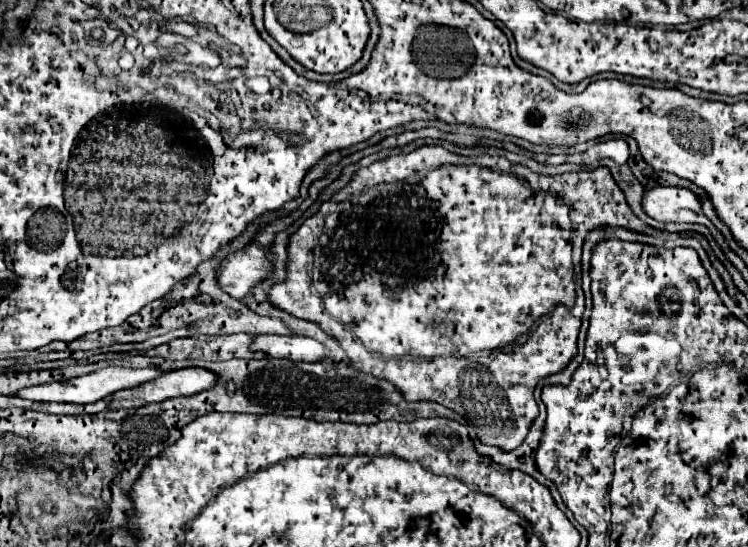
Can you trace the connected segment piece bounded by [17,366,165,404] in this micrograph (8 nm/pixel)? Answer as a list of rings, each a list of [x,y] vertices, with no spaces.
[[[109,366],[109,368],[103,368],[103,370],[97,370],[93,374],[87,374],[87,376],[79,376],[79,378],[71,378],[71,380],[65,380],[65,382],[51,382],[51,384],[43,384],[43,386],[31,386],[31,388],[23,388],[17,392],[17,396],[21,398],[29,398],[29,400],[43,400],[43,402],[73,402],[73,404],[91,404],[91,402],[97,402],[113,392],[119,392],[119,390],[125,390],[125,388],[135,388],[139,384],[145,384],[145,382],[151,382],[155,378],[159,378],[161,374],[165,374],[165,370],[159,370],[159,368],[143,368],[143,370],[129,370],[129,368],[115,368],[115,366]]]

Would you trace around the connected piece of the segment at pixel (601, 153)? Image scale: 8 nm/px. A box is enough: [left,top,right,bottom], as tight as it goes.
[585,138,629,164]

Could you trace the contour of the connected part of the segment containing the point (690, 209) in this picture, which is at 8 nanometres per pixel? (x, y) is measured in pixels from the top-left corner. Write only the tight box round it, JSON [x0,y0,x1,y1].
[643,186,727,248]

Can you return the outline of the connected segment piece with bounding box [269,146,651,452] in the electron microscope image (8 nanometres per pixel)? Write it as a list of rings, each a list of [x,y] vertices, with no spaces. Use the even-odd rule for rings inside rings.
[[[422,146],[422,147],[420,147],[420,148],[417,148],[417,150],[413,150],[413,151],[412,151],[412,152],[410,152],[410,153],[408,153],[408,154],[406,154],[406,155],[402,155],[402,154],[399,154],[399,155],[397,155],[397,156],[390,156],[390,157],[389,157],[389,158],[385,158],[385,160],[380,160],[380,161],[377,161],[377,162],[374,162],[374,163],[373,163],[373,164],[371,164],[371,166],[369,166],[369,168],[361,168],[361,170],[359,170],[359,172],[357,172],[357,176],[355,176],[355,182],[353,182],[353,180],[351,180],[351,182],[349,182],[349,184],[347,184],[347,186],[345,186],[345,188],[343,188],[343,190],[341,190],[341,192],[337,192],[337,194],[335,194],[335,196],[333,196],[333,200],[331,200],[331,202],[329,202],[329,204],[327,204],[327,206],[331,206],[331,210],[329,210],[329,214],[327,214],[327,220],[325,220],[325,230],[323,230],[323,228],[324,228],[324,227],[323,227],[323,225],[324,225],[324,217],[323,217],[323,216],[321,216],[321,217],[317,217],[317,214],[316,214],[316,215],[314,215],[314,216],[312,216],[312,217],[310,217],[310,218],[308,218],[308,219],[306,219],[306,220],[305,220],[305,221],[304,221],[304,222],[303,222],[303,224],[302,224],[302,225],[301,225],[301,226],[300,226],[300,227],[299,227],[299,230],[297,230],[297,232],[295,232],[295,234],[293,234],[293,236],[291,236],[291,240],[289,240],[289,243],[288,243],[288,255],[289,255],[289,278],[287,278],[287,280],[285,280],[285,282],[283,282],[283,284],[277,284],[277,286],[275,286],[275,288],[271,288],[271,292],[269,292],[269,300],[271,300],[271,302],[273,302],[273,304],[275,304],[275,306],[279,306],[279,308],[283,308],[283,310],[285,310],[285,312],[289,312],[289,314],[293,314],[293,316],[299,316],[299,318],[305,318],[305,320],[315,320],[315,322],[317,322],[317,324],[321,324],[321,328],[323,328],[323,330],[325,330],[325,332],[327,332],[327,334],[331,334],[331,336],[335,336],[335,338],[337,338],[337,340],[339,340],[339,342],[341,342],[341,346],[343,346],[343,348],[345,348],[345,352],[347,352],[347,356],[349,356],[349,364],[351,364],[351,366],[353,366],[353,368],[359,368],[359,370],[365,370],[365,372],[373,372],[373,374],[375,374],[375,376],[379,376],[379,378],[387,378],[387,380],[391,380],[391,382],[393,382],[393,384],[395,384],[395,386],[397,386],[397,388],[399,388],[399,390],[401,390],[401,392],[403,392],[403,394],[405,394],[405,398],[407,398],[407,400],[409,400],[409,402],[415,402],[415,400],[435,400],[435,402],[439,402],[439,404],[445,404],[445,406],[447,406],[447,408],[451,408],[451,410],[455,410],[455,412],[457,412],[457,414],[461,414],[461,416],[465,416],[465,418],[475,418],[475,420],[479,420],[479,418],[481,418],[481,424],[479,424],[479,426],[475,426],[475,428],[477,428],[477,432],[479,432],[479,440],[481,440],[481,442],[485,442],[485,444],[493,444],[493,446],[499,446],[499,448],[503,448],[503,450],[507,450],[507,452],[511,452],[511,450],[515,450],[515,448],[517,448],[517,446],[519,446],[519,444],[521,444],[521,442],[523,442],[523,438],[525,438],[525,436],[527,436],[527,430],[529,430],[529,426],[531,426],[531,422],[533,422],[533,420],[535,420],[535,416],[537,416],[537,414],[539,414],[539,412],[537,412],[537,402],[535,402],[535,398],[533,398],[533,390],[535,390],[535,384],[537,384],[537,382],[539,382],[539,380],[541,380],[541,378],[543,378],[543,376],[549,376],[549,374],[555,374],[555,372],[559,372],[559,370],[563,370],[563,368],[565,368],[565,366],[567,366],[567,364],[569,364],[569,360],[571,360],[571,358],[573,358],[573,356],[575,356],[575,354],[577,354],[577,334],[579,334],[579,326],[581,326],[581,316],[583,316],[583,312],[585,312],[585,298],[583,298],[583,292],[581,292],[581,288],[579,288],[579,292],[577,292],[577,300],[575,300],[575,284],[573,284],[573,262],[571,262],[571,238],[573,238],[573,240],[585,240],[585,236],[587,236],[587,232],[589,232],[589,230],[593,230],[593,228],[597,228],[597,226],[607,226],[607,224],[609,224],[609,226],[625,226],[625,228],[629,228],[629,230],[637,230],[637,232],[645,232],[645,234],[651,234],[651,226],[647,226],[647,224],[645,224],[645,222],[641,222],[641,220],[639,220],[639,218],[637,218],[637,216],[635,216],[635,214],[633,214],[633,212],[631,212],[631,208],[629,208],[629,204],[627,204],[627,200],[623,200],[623,192],[619,192],[619,186],[617,186],[617,184],[615,184],[615,180],[613,180],[613,176],[611,176],[611,172],[609,172],[609,170],[607,170],[607,168],[605,168],[605,166],[599,166],[599,168],[597,168],[597,170],[593,170],[593,172],[585,172],[585,180],[583,180],[583,178],[581,178],[581,176],[579,176],[579,174],[577,174],[577,172],[571,172],[571,174],[561,174],[561,176],[537,176],[537,182],[529,182],[529,180],[527,180],[527,178],[525,178],[525,176],[517,176],[517,174],[515,174],[515,172],[497,172],[497,170],[491,170],[491,168],[483,168],[483,166],[477,166],[477,164],[473,164],[473,162],[471,162],[471,164],[462,164],[462,160],[463,160],[463,158],[462,158],[462,155],[456,155],[456,154],[451,154],[451,152],[447,152],[447,150],[445,150],[445,148],[441,148],[441,146]],[[543,188],[547,188],[547,190],[553,190],[553,192],[559,192],[559,196],[563,196],[563,200],[567,200],[567,204],[571,204],[571,220],[569,220],[569,208],[567,208],[567,206],[565,206],[565,204],[561,204],[561,202],[557,202],[557,198],[555,198],[555,194],[551,194],[551,192],[547,192],[547,190],[543,190]],[[318,241],[319,241],[319,244],[317,244],[317,248],[315,248],[315,250],[313,250],[313,252],[315,252],[315,262],[313,262],[313,272],[311,272],[311,274],[313,274],[313,282],[311,282],[311,274],[309,274],[309,270],[307,270],[307,268],[305,268],[305,267],[309,267],[309,262],[311,262],[311,261],[312,261],[312,260],[311,260],[311,258],[312,258],[312,254],[313,254],[313,252],[312,252],[312,249],[313,249],[313,247],[314,247],[314,243],[315,243],[315,242],[318,242]],[[351,330],[353,330],[353,334],[355,334],[355,336],[357,336],[357,338],[359,338],[359,340],[363,340],[363,344],[365,344],[365,348],[367,348],[367,350],[375,350],[375,352],[367,352],[367,350],[365,350],[365,348],[363,348],[363,344],[359,344],[359,340],[355,340],[355,336],[351,336]],[[521,332],[529,332],[529,334],[527,334],[527,338],[525,338],[525,340],[523,340],[523,342],[521,342],[521,344],[515,344],[515,346],[513,346],[513,350],[511,350],[511,352],[503,352],[503,350],[495,350],[495,352],[487,352],[487,364],[481,364],[481,360],[479,360],[479,358],[477,358],[477,356],[471,356],[471,354],[473,354],[473,352],[477,352],[477,350],[485,350],[485,348],[489,348],[489,350],[493,350],[493,348],[505,348],[505,346],[509,346],[509,344],[513,344],[513,342],[515,342],[515,340],[517,340],[517,338],[519,338],[519,334],[521,334]],[[407,354],[409,354],[409,356],[419,356],[419,358],[433,358],[433,356],[441,356],[441,358],[433,358],[433,360],[411,360],[411,358],[393,358],[393,356],[407,356]]]

